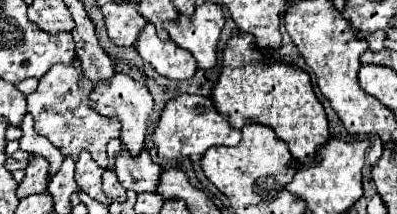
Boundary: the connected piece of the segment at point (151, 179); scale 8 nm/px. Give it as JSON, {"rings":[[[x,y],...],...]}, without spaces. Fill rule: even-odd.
{"rings":[[[143,149],[137,159],[131,159],[127,151],[121,151],[115,157],[115,173],[121,185],[135,193],[157,191],[157,185],[161,179],[161,167],[151,161],[151,155],[147,149]]]}

